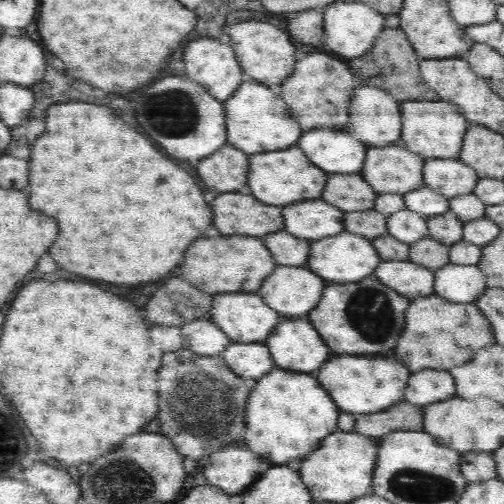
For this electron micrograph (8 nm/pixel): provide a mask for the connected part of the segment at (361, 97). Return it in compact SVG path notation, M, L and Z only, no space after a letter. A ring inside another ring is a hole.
M363 84L353 92L349 106L349 122L346 124L348 130L354 138L368 142L368 146L384 146L392 144L400 138L400 130L403 130L402 113L400 104L394 100L390 92L384 91L384 88L370 88L370 85Z

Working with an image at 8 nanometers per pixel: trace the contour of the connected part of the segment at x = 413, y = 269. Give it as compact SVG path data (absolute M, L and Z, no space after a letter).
M408 260L382 262L380 270L376 270L376 278L408 298L434 294L435 278L432 270Z

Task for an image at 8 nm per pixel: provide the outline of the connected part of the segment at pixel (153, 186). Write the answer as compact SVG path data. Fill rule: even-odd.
M86 102L52 104L46 110L46 132L38 136L30 150L30 190L32 210L40 210L60 222L60 234L52 250L48 250L58 266L80 276L96 272L94 278L120 286L152 282L166 276L184 260L186 248L212 226L212 212L204 202L202 190L186 170L164 158L150 138L138 134L114 116L110 108ZM78 126L88 134L78 134Z

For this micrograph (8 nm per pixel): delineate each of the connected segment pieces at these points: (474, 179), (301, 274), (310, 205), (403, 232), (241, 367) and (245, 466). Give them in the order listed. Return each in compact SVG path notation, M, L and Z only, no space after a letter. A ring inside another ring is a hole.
M459 158L426 160L423 168L424 182L436 192L452 198L472 193L480 180L478 173Z
M278 266L256 293L282 314L302 316L320 302L326 289L326 282L306 268Z
M324 200L298 202L284 208L286 232L318 240L324 236L334 236L344 230L344 212L326 204Z
M402 210L388 218L388 234L400 242L410 244L426 236L426 216Z
M234 342L219 355L227 362L227 366L242 378L259 379L275 367L271 351L264 343Z
M225 446L208 456L202 471L208 484L240 496L265 470L260 470L260 458L246 446Z

